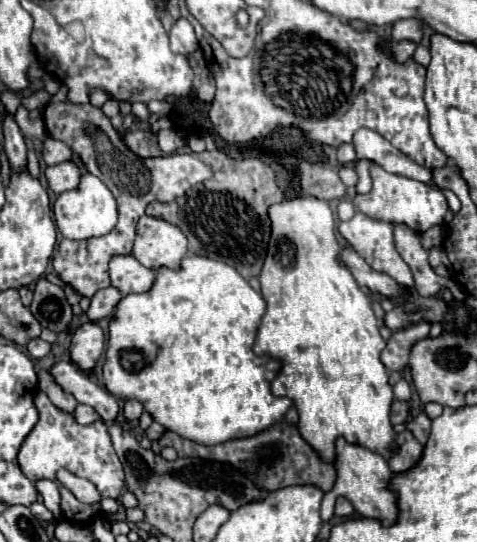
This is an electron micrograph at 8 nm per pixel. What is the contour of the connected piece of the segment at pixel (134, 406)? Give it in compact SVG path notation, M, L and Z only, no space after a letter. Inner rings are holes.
M126 400L124 404L124 416L128 420L138 420L142 414L142 404L138 400Z

